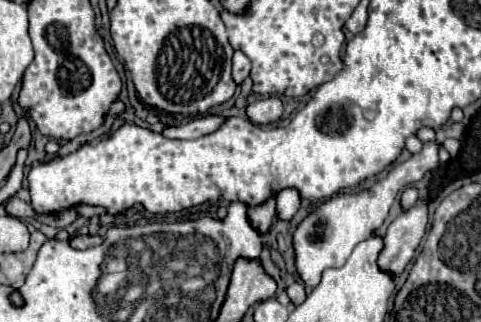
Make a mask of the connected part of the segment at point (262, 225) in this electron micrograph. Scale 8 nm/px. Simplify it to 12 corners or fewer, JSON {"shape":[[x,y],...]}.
{"shape":[[276,199],[248,209],[258,233],[266,233],[276,217]]}

